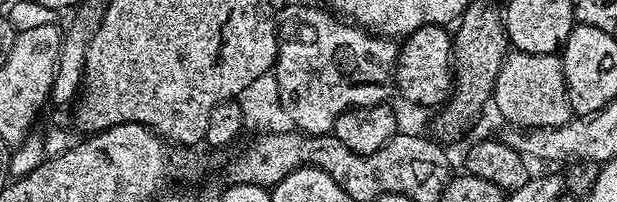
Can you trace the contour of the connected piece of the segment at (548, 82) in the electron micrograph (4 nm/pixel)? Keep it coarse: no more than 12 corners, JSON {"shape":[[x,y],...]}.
{"shape":[[508,51],[493,108],[521,128],[573,118],[563,61]]}

